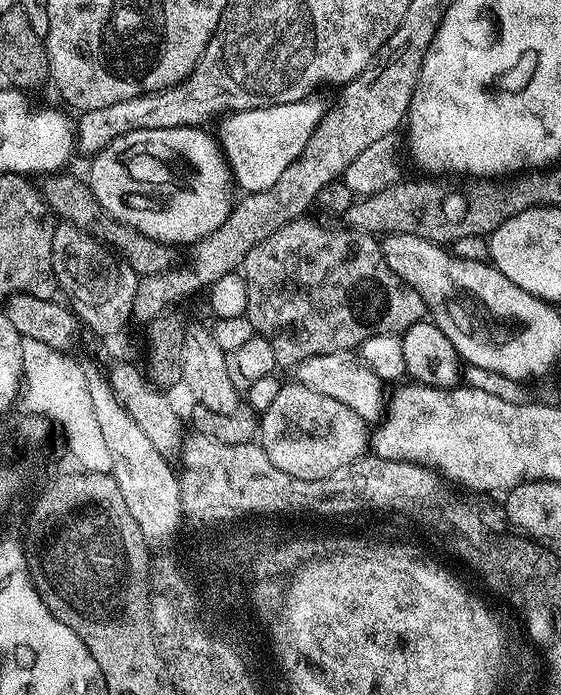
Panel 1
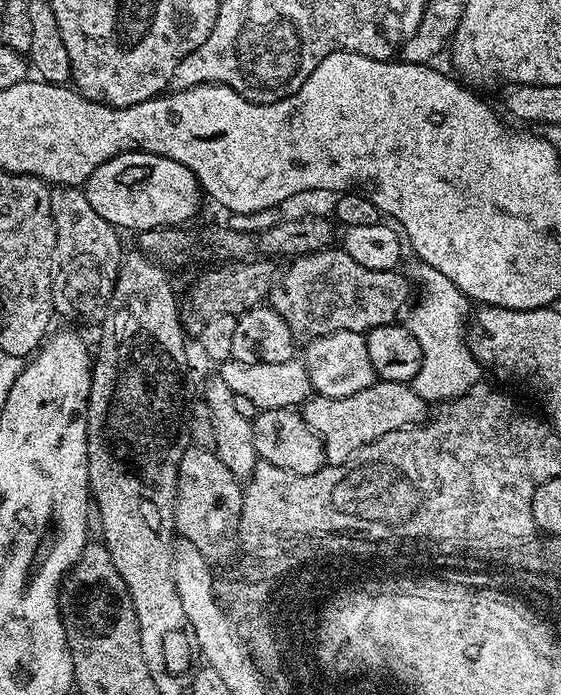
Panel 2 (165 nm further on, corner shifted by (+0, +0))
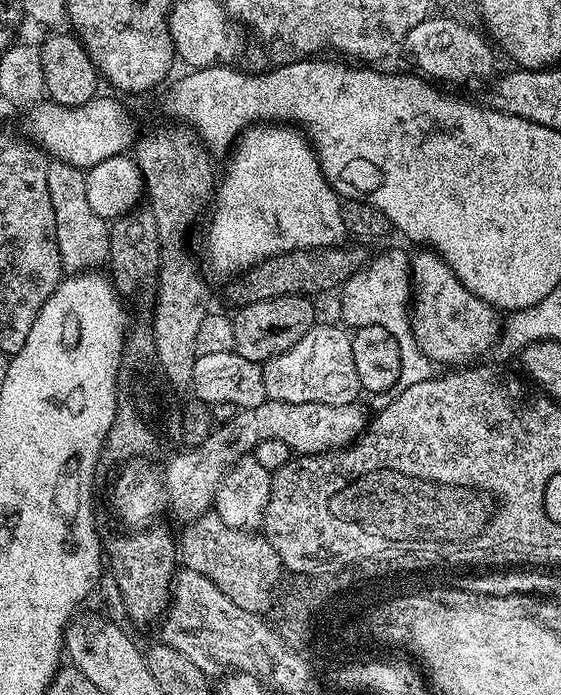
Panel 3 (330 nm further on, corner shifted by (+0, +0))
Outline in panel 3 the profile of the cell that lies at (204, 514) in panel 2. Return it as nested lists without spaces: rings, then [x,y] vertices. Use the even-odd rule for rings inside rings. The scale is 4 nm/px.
[[[209,510],[196,520],[183,525],[184,533],[178,536],[178,556],[183,567],[206,574],[234,606],[247,612],[267,613],[272,604],[272,591],[280,580],[280,556],[263,534],[243,528],[231,528],[222,522],[215,510]]]

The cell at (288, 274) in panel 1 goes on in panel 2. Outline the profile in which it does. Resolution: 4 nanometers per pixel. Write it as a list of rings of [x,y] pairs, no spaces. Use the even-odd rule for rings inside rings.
[[[340,246],[295,257],[289,264],[292,265],[285,272],[283,269],[272,285],[270,307],[286,318],[286,326],[304,342],[335,332],[367,334],[378,326],[395,324],[401,319],[400,311],[409,307],[414,296],[407,275],[399,276],[396,270],[366,270]]]

